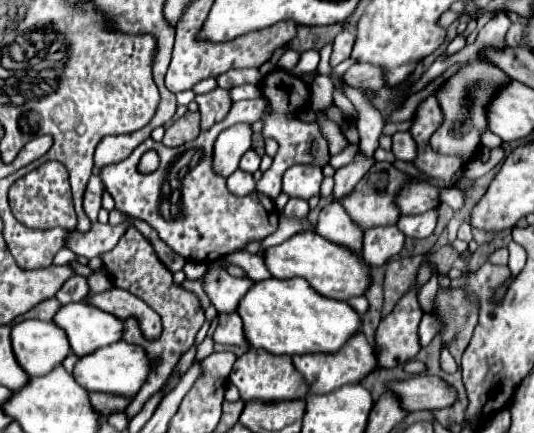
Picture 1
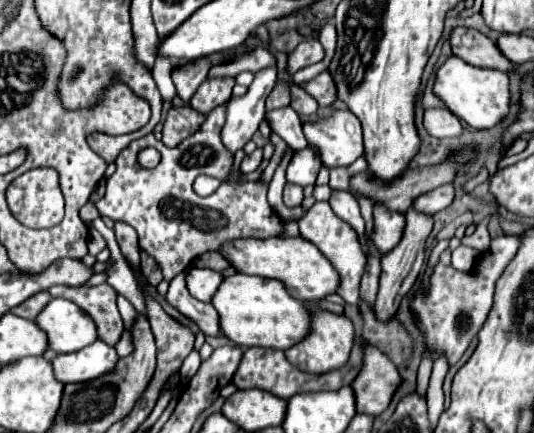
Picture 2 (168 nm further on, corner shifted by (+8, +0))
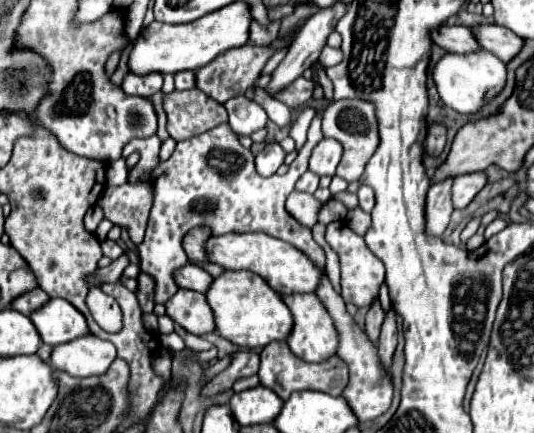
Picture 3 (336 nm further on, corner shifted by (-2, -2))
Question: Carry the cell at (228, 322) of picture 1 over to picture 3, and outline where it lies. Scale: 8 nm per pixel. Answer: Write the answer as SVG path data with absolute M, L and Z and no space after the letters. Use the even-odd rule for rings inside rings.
M178 289L172 299L166 303L166 315L184 327L188 333L204 335L214 331L214 315L210 313L210 307L204 299L204 293L190 291L190 289Z

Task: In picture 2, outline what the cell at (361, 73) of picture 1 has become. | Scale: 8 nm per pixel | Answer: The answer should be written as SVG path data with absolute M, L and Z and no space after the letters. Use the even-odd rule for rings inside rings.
M330 71L320 73L318 77L314 77L312 81L304 83L302 87L318 101L320 107L330 107L336 101L336 93L334 93L336 91L336 83L334 83Z

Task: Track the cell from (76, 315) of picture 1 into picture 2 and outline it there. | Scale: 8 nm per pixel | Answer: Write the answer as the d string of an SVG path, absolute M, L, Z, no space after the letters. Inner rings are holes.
M52 299L36 317L36 323L46 331L48 345L56 353L74 353L98 341L92 317L68 299Z

